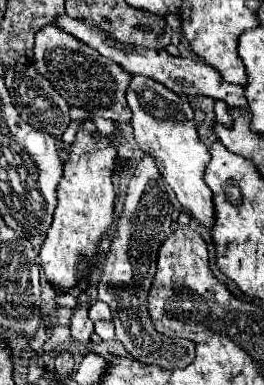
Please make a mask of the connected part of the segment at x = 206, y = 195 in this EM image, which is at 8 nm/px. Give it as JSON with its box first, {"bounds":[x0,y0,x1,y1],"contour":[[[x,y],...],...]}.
{"bounds":[127,75,215,231],"contour":[[[133,75],[133,81],[127,89],[127,105],[133,111],[133,133],[143,151],[153,153],[159,173],[171,185],[181,207],[207,231],[215,225],[215,205],[213,193],[207,187],[203,173],[209,163],[209,149],[199,139],[195,127],[195,111],[191,105],[183,105],[179,95],[169,91],[165,85],[147,79],[143,75]]]}

